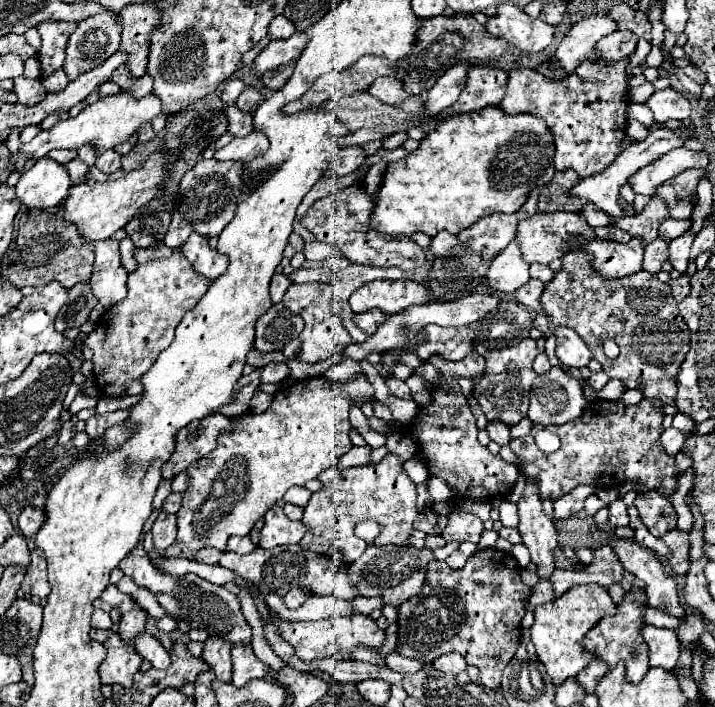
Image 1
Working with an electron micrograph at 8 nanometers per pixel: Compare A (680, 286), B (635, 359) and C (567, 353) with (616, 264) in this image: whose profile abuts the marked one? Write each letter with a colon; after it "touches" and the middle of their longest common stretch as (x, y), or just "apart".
A: apart
B: touches (598, 271)
C: apart

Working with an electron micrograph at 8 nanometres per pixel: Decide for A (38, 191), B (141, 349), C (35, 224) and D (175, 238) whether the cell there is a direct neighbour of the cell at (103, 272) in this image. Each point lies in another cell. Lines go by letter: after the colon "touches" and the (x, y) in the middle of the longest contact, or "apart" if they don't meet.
A: apart
B: touches (121, 298)
C: touches (94, 255)
D: apart

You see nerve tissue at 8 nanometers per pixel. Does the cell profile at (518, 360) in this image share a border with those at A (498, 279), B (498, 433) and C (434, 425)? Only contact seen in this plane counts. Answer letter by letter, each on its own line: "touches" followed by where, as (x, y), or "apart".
A: apart
B: touches (500, 422)
C: touches (485, 366)

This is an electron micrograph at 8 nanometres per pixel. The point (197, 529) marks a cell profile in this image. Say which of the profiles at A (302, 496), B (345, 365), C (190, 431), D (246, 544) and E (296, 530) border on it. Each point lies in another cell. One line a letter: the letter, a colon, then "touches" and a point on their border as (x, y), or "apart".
A: touches (290, 487)
B: touches (341, 381)
C: touches (216, 443)
D: touches (233, 536)
E: touches (268, 509)

